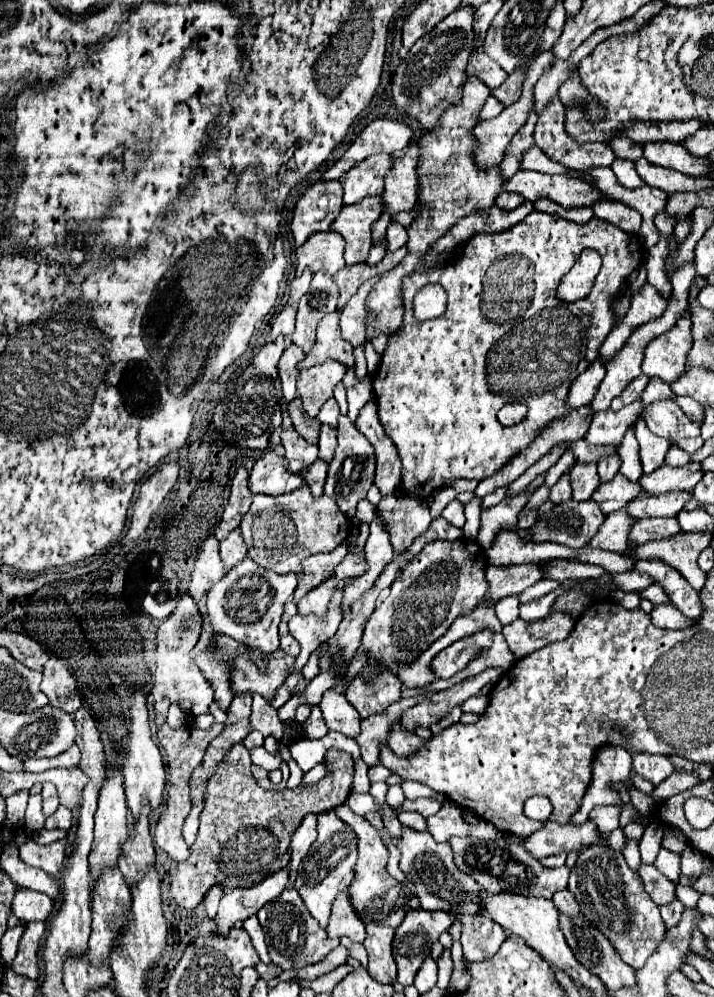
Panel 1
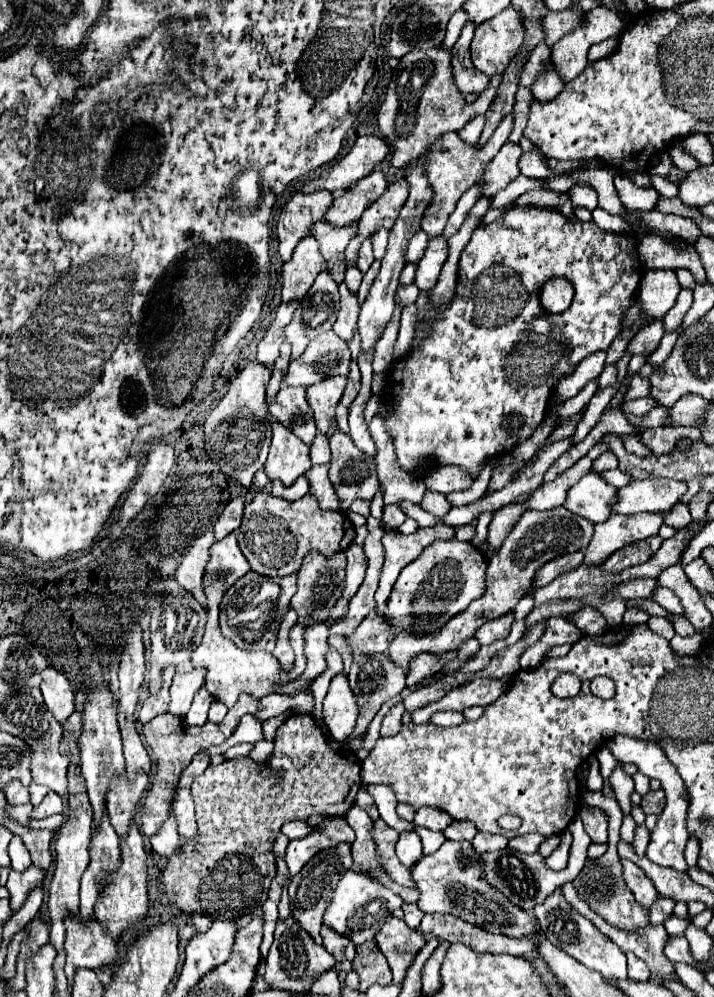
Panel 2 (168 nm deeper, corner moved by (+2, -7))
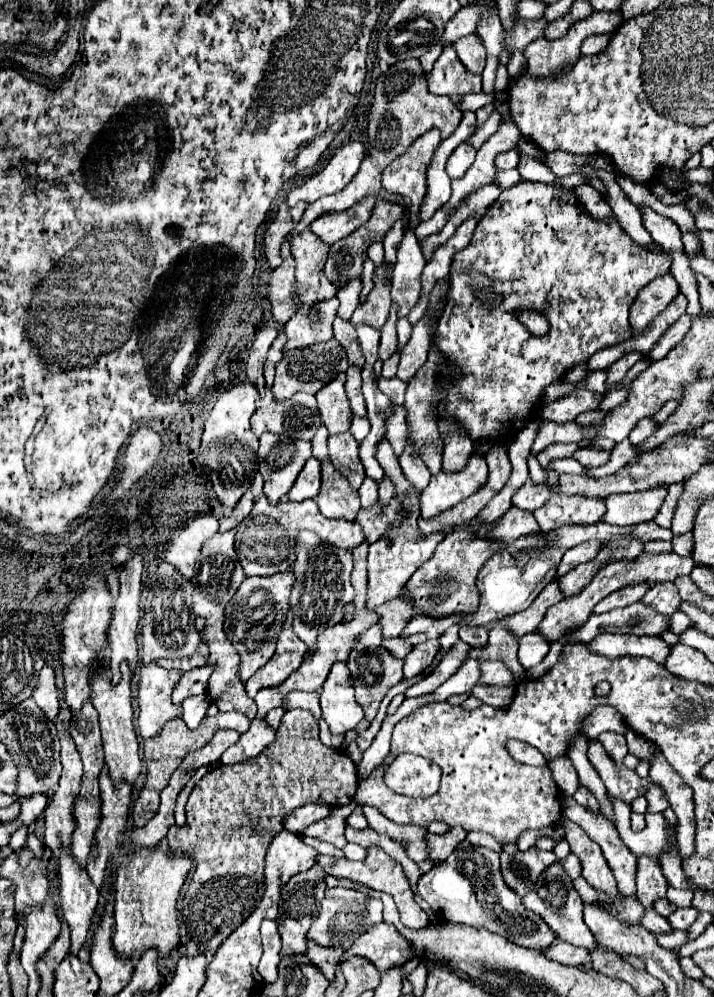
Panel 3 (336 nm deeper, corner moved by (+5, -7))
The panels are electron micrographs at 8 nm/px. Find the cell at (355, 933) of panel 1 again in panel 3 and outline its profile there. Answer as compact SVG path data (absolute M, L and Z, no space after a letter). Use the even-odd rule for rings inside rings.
M311 942L307 944L307 952L305 952L307 962L317 970L321 970L327 980L335 978L341 954L343 954L341 948L319 948L317 944L311 944Z

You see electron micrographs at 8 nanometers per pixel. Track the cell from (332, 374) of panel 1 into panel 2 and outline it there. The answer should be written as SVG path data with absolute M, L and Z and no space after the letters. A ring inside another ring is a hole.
M330 376L326 380L320 380L312 386L306 388L306 400L312 408L314 414L314 422L316 428L326 434L328 432L328 424L334 416L334 408L342 398L346 386L346 378L344 376Z

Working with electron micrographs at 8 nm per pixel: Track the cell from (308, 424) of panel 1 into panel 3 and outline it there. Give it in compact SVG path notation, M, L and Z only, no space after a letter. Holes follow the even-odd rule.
M295 394L291 400L271 400L251 416L251 430L259 438L263 432L287 434L311 440L321 424L317 400L311 394Z

